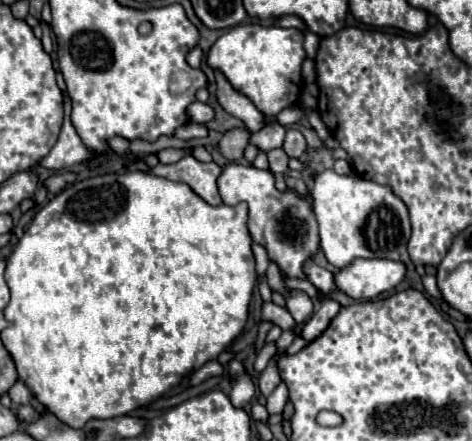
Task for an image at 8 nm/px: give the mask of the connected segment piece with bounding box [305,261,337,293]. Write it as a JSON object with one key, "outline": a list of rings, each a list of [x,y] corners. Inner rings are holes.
{"outline":[[[307,263],[305,265],[305,273],[307,273],[307,277],[309,277],[309,281],[319,289],[319,291],[325,291],[325,293],[329,293],[329,291],[337,291],[337,287],[335,287],[335,275],[331,273],[331,271],[327,271],[327,269],[321,269],[317,263]]]}

